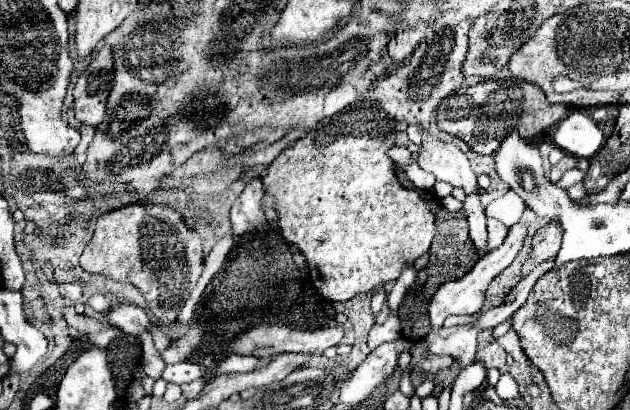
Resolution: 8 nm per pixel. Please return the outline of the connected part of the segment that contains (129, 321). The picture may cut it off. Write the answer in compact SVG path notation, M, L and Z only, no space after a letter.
M122 303L114 309L110 309L110 313L106 317L108 317L110 325L114 325L134 337L140 337L142 333L150 333L154 327L148 319L148 313L142 307L136 307L132 303Z

